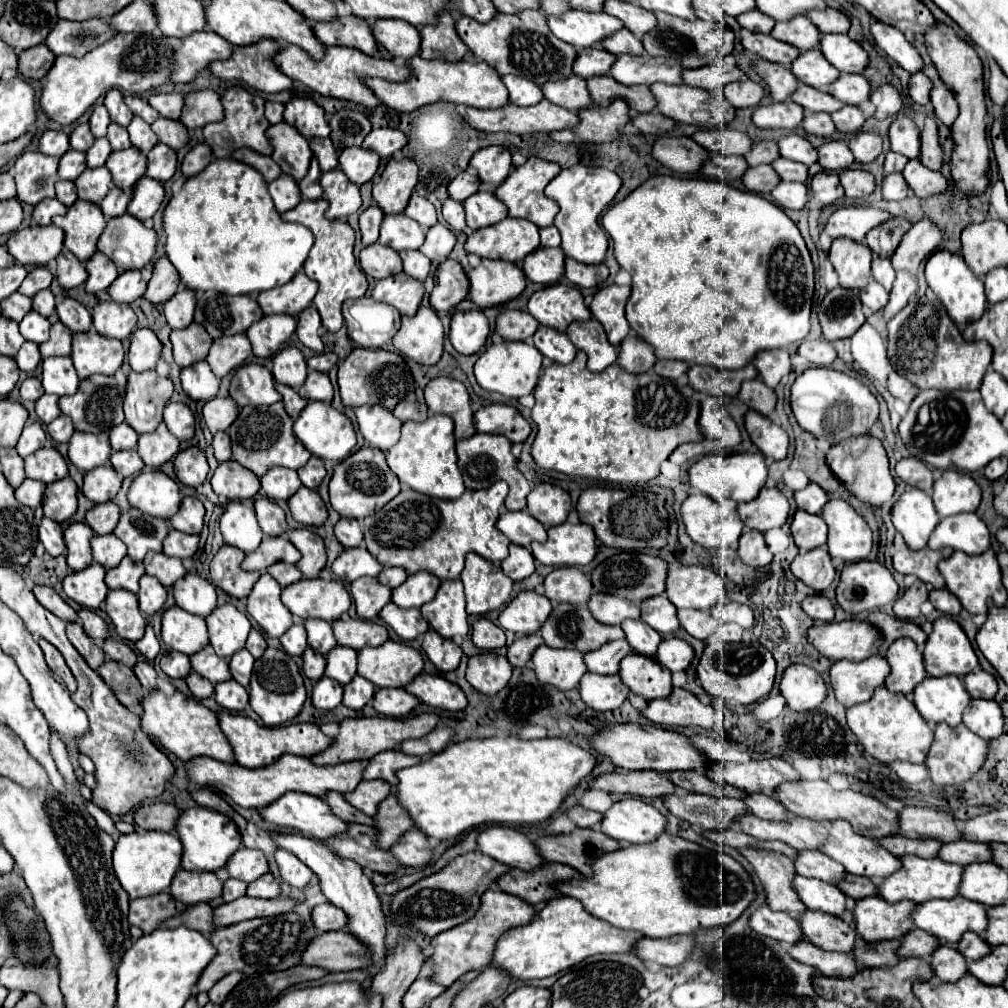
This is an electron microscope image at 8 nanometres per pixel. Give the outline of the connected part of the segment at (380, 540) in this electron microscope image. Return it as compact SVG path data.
M495 482L483 490L465 490L457 500L439 500L411 488L403 488L377 514L363 520L367 550L383 566L401 566L409 574L427 570L439 580L455 580L463 570L467 552L475 552L489 562L497 562L507 556L509 538L495 528L505 496L505 482Z

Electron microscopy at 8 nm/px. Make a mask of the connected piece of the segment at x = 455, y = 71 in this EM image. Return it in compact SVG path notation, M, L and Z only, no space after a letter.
M415 54L411 60L407 60L407 66L411 70L411 76L403 82L387 82L381 78L363 78L363 82L385 106L397 112L413 112L433 102L453 102L473 108L497 108L507 104L509 96L505 84L501 82L501 76L495 70L491 70L491 66L487 66L485 62L479 64L471 60L425 60L419 54Z

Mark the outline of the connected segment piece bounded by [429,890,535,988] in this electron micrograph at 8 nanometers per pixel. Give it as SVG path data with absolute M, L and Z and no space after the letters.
M487 890L481 896L481 906L477 908L477 914L469 922L463 922L461 926L455 926L447 932L441 932L431 940L433 952L431 952L429 960L435 964L431 980L447 988L461 974L465 974L469 970L483 970L491 962L491 954L493 954L497 938L513 926L521 926L525 922L531 922L533 914L535 914L533 906L525 904L521 898L503 894L499 890Z

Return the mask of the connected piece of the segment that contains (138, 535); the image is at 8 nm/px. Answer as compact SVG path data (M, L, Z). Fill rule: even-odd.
M129 508L121 514L121 520L113 534L127 546L131 560L143 560L149 550L161 552L163 538L167 536L169 526L161 518L149 518L137 508Z

